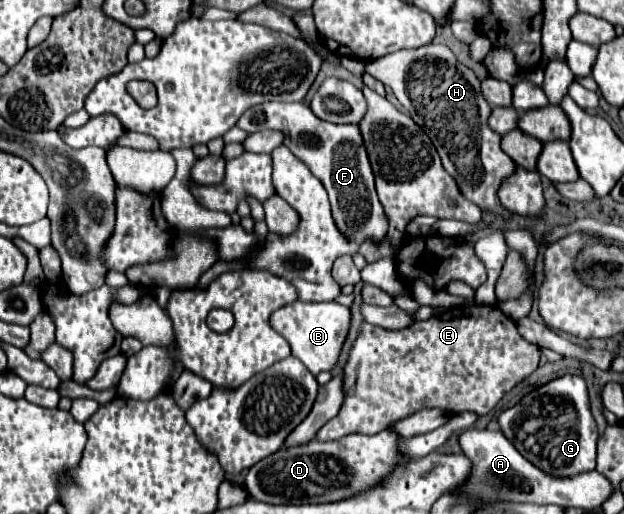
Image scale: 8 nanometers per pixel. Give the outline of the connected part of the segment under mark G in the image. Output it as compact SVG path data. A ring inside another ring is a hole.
M564 374L548 384L528 392L516 406L498 416L500 430L518 448L526 460L550 474L570 476L596 466L598 426L590 412L590 396L586 380L580 374Z

